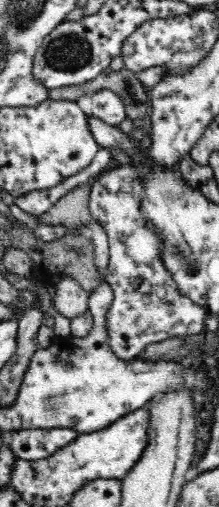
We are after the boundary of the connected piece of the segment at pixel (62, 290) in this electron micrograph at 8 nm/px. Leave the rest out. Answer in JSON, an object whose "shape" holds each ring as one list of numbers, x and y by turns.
{"shape":[[63,278,51,295,51,305,56,313,71,321,87,313,89,296,73,278]]}

